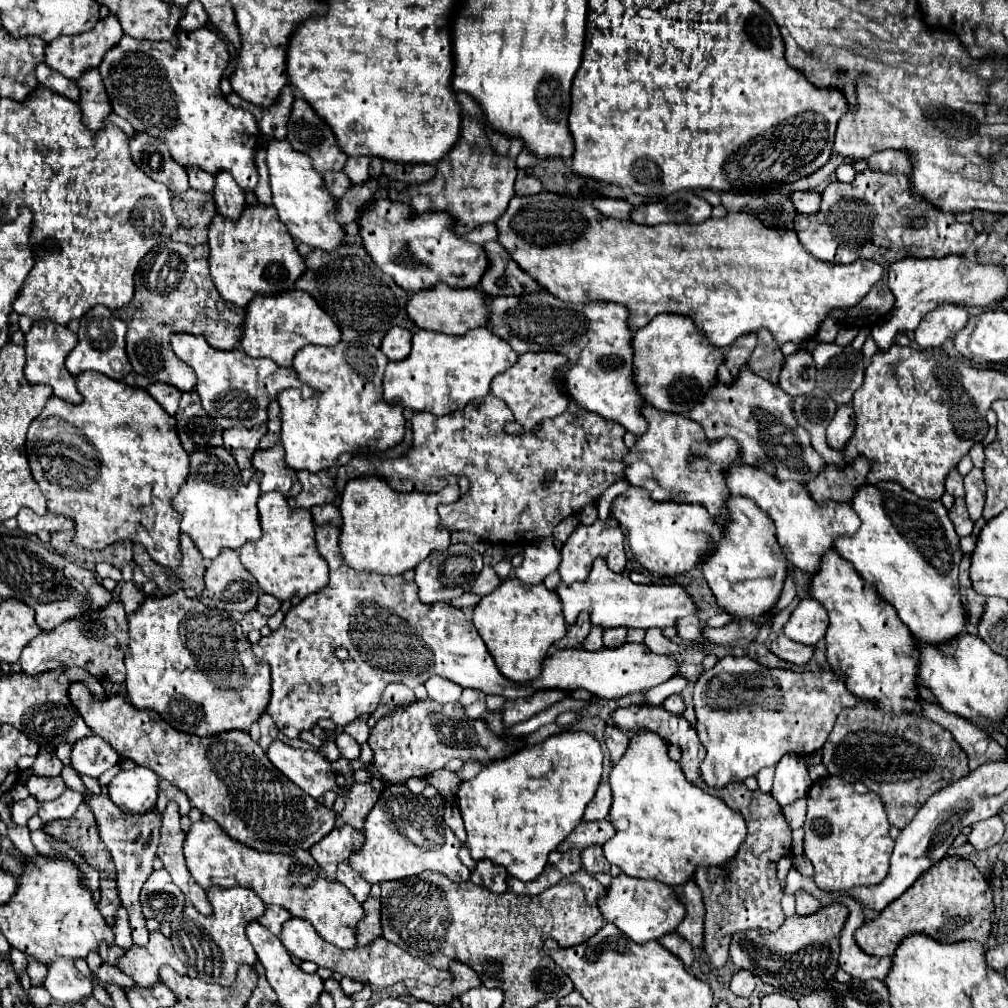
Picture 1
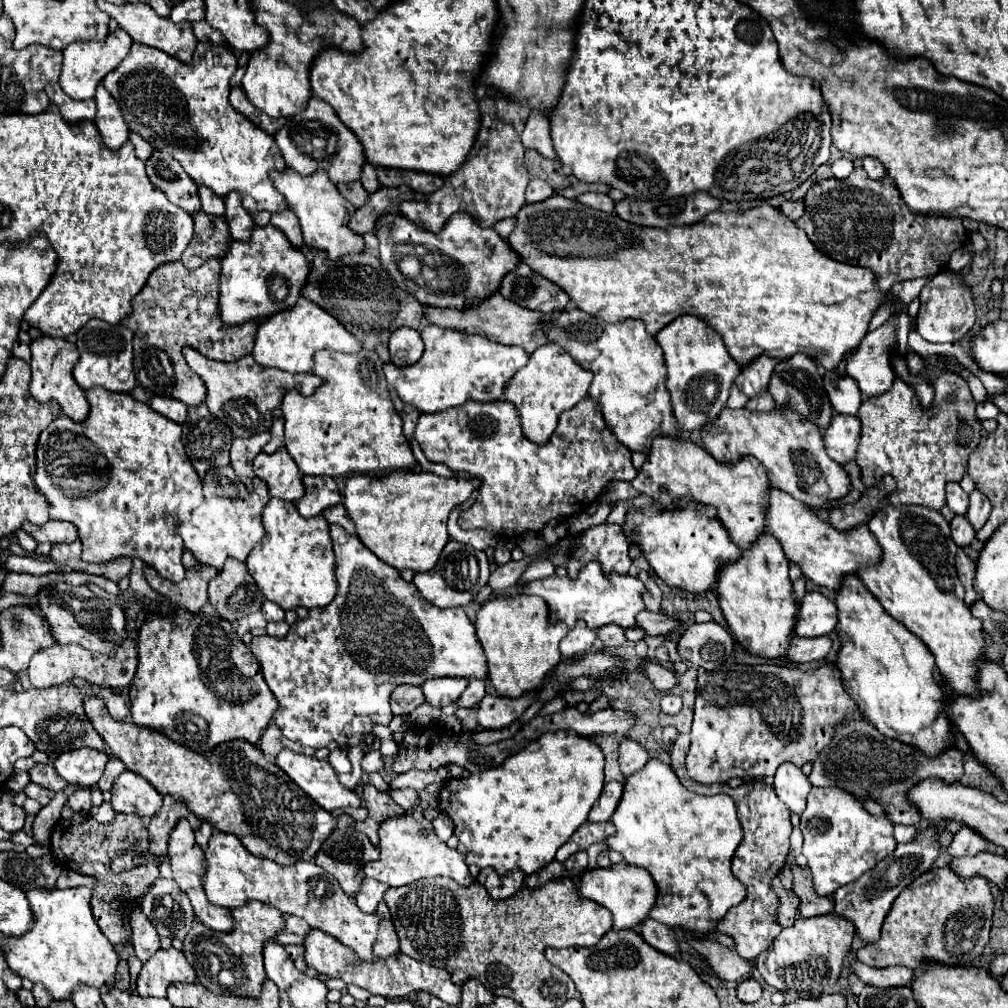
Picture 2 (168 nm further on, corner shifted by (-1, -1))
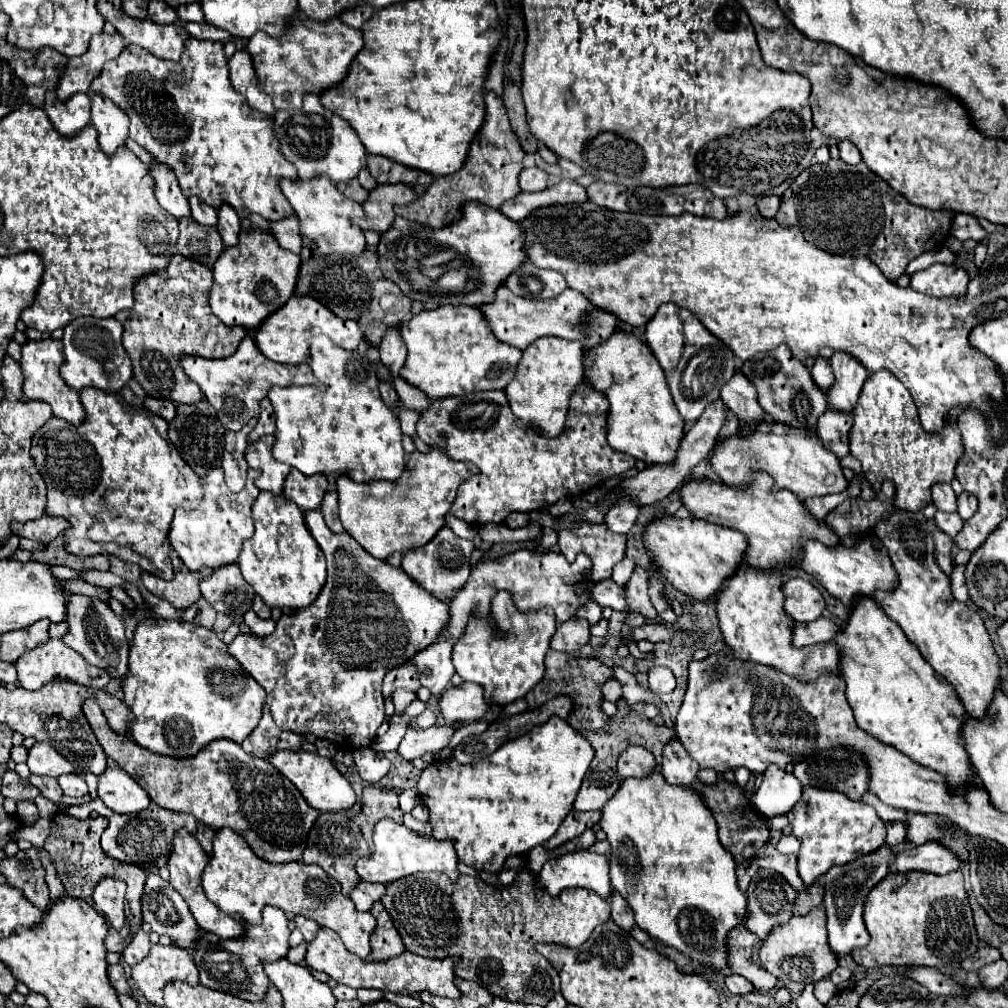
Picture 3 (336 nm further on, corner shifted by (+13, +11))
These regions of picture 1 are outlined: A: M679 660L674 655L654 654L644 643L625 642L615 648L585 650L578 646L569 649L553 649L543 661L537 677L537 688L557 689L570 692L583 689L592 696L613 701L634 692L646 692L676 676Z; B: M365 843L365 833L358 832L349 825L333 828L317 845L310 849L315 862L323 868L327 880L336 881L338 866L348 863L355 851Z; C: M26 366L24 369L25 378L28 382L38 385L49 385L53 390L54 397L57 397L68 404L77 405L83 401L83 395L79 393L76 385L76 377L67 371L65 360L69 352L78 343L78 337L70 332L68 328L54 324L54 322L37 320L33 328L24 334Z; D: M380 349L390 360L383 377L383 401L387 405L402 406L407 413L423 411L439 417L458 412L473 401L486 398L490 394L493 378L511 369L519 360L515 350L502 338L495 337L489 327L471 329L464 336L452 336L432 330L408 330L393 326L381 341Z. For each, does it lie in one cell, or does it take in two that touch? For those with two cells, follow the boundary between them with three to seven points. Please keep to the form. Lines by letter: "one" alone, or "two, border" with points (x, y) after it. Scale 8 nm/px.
A: one
B: one
C: one
D: two, border (413, 330), (410, 352), (398, 361), (390, 361)

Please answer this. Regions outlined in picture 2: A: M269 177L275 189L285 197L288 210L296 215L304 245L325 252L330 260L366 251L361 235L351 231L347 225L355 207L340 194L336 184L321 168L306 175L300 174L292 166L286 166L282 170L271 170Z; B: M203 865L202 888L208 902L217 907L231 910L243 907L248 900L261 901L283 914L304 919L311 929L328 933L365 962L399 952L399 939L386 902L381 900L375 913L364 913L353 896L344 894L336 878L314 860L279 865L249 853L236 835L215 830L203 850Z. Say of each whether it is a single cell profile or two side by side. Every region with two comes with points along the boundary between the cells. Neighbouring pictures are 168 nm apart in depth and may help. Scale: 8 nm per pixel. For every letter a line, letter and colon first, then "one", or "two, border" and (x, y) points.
A: one
B: two, border (375, 913), (378, 921), (375, 940), (371, 948), (372, 954), (375, 957)

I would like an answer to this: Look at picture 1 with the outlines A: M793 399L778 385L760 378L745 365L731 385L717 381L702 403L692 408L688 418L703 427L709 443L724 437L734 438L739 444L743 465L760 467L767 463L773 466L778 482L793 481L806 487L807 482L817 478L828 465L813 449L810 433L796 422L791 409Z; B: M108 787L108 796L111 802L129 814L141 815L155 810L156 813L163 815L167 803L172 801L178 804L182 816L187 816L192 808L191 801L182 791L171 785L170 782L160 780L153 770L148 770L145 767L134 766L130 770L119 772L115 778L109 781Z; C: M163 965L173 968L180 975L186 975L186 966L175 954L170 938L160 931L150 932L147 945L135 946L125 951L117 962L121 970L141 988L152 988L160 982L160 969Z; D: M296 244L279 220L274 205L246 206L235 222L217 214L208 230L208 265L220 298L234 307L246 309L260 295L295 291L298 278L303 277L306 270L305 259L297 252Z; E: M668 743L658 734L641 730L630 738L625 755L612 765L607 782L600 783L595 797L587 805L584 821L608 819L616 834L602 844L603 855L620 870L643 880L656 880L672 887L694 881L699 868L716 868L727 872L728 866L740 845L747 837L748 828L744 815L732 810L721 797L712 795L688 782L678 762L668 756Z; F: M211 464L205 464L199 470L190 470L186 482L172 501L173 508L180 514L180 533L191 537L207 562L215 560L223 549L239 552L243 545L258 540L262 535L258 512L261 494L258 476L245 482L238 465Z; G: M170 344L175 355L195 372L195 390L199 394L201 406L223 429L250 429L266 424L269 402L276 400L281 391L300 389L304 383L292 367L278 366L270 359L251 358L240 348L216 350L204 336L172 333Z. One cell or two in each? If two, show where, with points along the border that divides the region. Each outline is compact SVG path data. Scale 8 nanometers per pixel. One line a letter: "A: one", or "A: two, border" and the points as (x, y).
A: one
B: two, border (160, 780), (158, 782), (155, 809)
C: one
D: one
E: two, border (606, 782), (609, 784), (611, 791), (608, 818)
F: one
G: one

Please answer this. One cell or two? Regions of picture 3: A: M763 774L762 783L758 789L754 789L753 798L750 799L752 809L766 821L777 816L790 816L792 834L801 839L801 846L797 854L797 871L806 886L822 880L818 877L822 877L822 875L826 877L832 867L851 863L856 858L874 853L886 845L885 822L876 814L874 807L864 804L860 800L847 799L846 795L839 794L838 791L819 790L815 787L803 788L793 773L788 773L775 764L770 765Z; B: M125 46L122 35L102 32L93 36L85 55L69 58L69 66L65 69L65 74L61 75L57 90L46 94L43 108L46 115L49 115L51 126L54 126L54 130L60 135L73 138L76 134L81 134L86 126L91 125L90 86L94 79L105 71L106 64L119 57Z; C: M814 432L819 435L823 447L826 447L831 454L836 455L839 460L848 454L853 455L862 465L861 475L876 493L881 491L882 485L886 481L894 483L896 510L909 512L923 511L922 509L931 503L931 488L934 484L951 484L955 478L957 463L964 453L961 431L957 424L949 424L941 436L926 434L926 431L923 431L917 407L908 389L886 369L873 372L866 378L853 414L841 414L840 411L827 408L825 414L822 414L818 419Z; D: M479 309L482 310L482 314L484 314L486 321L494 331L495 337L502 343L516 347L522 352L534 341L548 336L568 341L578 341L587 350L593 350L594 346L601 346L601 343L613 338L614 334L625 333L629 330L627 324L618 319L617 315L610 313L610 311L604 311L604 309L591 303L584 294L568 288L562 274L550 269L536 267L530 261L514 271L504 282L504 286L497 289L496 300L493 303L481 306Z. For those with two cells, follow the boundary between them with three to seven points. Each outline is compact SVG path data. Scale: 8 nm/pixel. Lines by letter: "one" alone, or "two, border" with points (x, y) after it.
A: two, border (803, 788), (800, 798), (790, 815)
B: two, border (56, 91), (56, 95), (63, 102), (76, 93), (88, 94)
C: two, border (853, 414), (848, 433), (849, 453)
D: two, border (504, 286), (520, 296), (541, 300), (552, 298), (567, 288)

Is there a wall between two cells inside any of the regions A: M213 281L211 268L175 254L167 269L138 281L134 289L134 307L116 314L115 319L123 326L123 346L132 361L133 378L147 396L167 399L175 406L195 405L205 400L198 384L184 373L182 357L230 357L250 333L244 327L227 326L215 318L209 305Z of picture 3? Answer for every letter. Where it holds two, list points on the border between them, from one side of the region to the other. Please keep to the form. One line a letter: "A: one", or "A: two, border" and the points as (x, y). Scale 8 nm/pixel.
A: one

